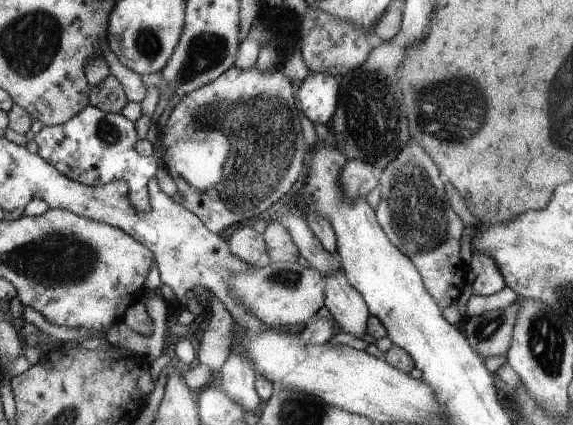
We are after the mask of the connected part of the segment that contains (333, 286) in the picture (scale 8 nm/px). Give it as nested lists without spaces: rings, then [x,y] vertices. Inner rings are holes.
[[[342,269],[324,278],[326,309],[330,311],[341,331],[363,339],[366,335],[366,322],[371,314],[362,295],[348,283]]]

